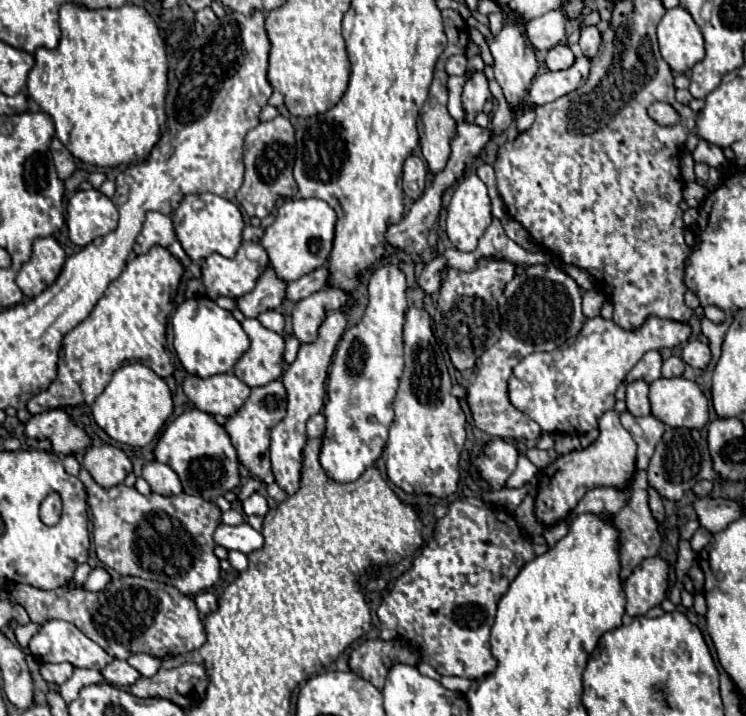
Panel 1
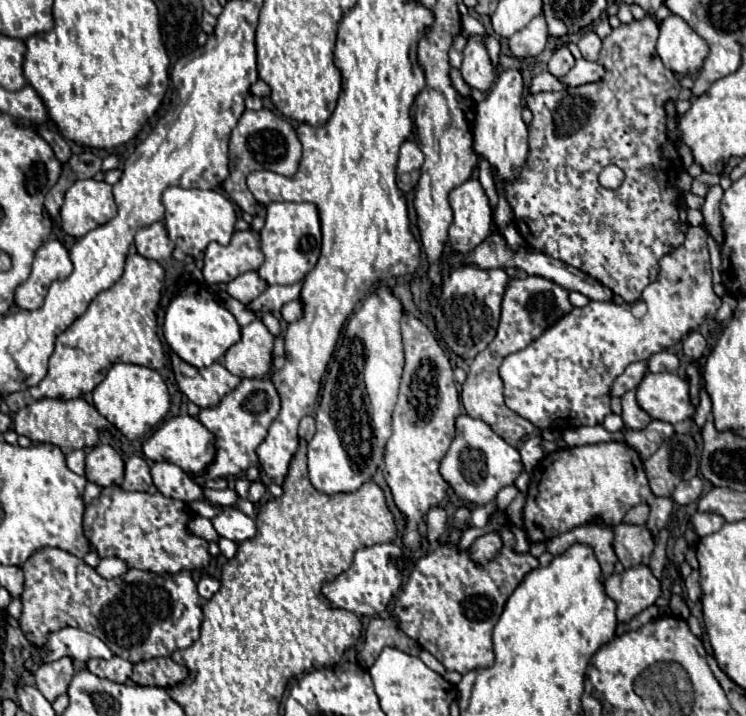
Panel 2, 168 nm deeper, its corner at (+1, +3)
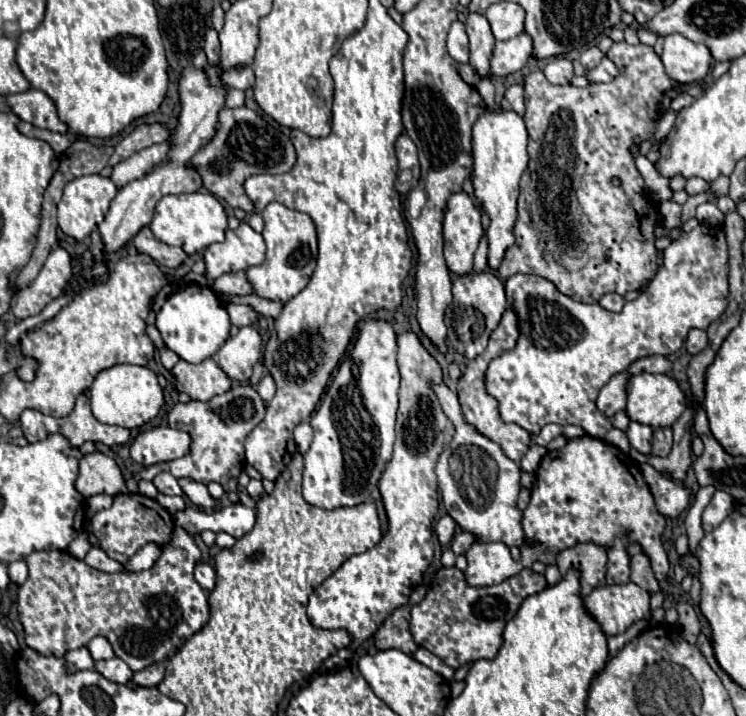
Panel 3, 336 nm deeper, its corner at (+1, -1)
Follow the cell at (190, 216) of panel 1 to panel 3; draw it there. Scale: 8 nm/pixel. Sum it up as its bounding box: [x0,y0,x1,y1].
[149,191,227,253]

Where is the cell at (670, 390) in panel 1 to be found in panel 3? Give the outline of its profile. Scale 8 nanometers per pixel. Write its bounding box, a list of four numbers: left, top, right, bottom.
[625,373,687,427]

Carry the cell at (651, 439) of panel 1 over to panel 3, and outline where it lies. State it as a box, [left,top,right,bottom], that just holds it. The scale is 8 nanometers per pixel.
[651,427,673,455]

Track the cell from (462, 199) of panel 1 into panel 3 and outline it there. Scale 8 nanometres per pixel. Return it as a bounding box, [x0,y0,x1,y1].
[443,191,483,275]

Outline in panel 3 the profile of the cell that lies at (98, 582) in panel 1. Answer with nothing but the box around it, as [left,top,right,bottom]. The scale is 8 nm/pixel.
[127,543,161,571]

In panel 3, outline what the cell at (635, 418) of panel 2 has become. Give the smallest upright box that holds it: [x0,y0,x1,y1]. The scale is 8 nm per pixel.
[627,423,653,455]

